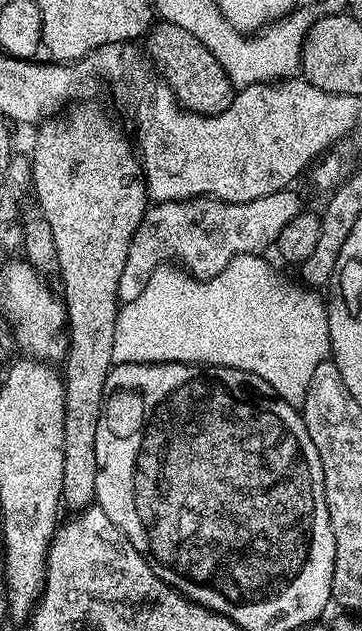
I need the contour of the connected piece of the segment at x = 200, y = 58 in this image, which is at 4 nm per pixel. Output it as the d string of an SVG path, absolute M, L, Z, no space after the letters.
M161 20L150 26L143 50L156 73L177 97L177 103L186 110L196 114L218 114L231 108L235 87L227 72L223 72L223 64L219 64L219 60L215 60L215 56L191 36L191 32L179 28L179 24Z

